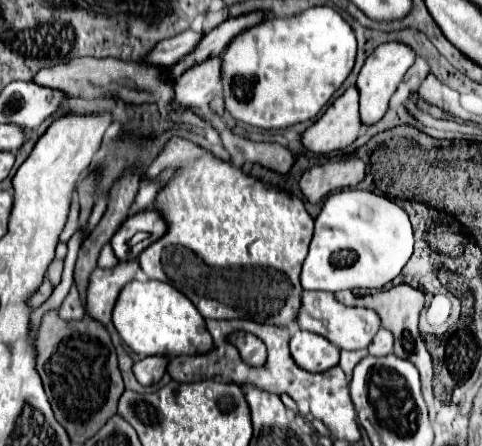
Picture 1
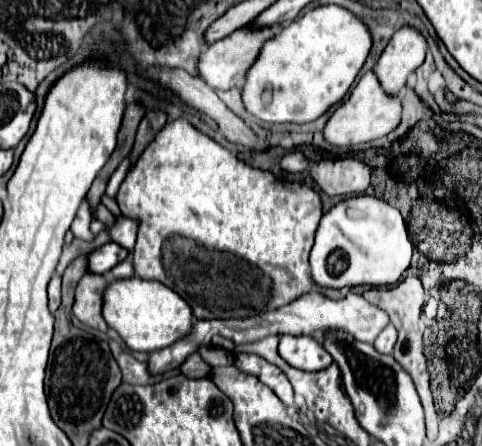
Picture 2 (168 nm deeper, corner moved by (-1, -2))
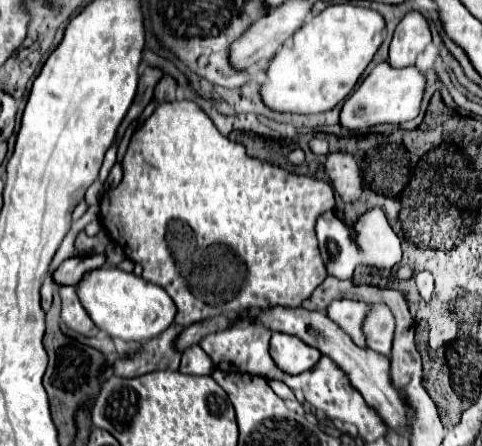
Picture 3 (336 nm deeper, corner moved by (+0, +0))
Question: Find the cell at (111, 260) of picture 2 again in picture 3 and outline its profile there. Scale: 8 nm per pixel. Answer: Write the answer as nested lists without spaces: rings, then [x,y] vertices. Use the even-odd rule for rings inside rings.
[[[92,255],[92,257],[74,257],[66,259],[52,275],[56,285],[76,285],[86,271],[92,271],[100,265],[104,265],[104,255]]]

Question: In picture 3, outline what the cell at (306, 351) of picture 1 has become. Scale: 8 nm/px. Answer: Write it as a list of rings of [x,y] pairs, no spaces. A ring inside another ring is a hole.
[[[272,333],[270,339],[270,357],[286,373],[304,373],[312,369],[320,359],[320,351],[304,345],[300,339],[286,333]]]

